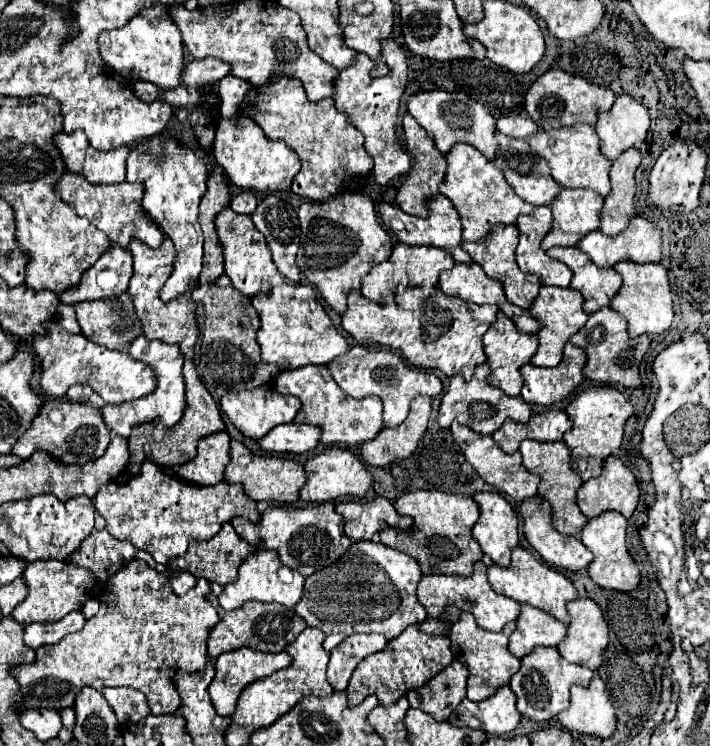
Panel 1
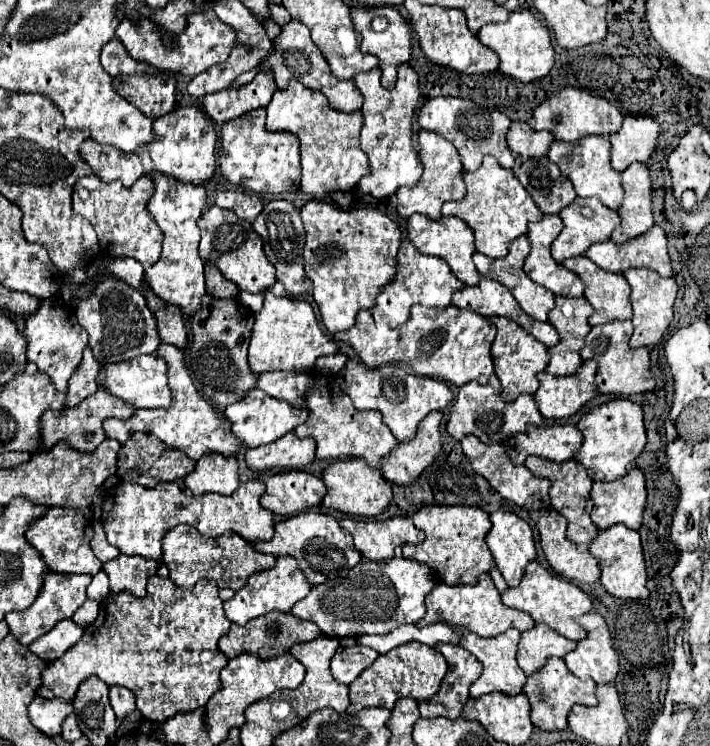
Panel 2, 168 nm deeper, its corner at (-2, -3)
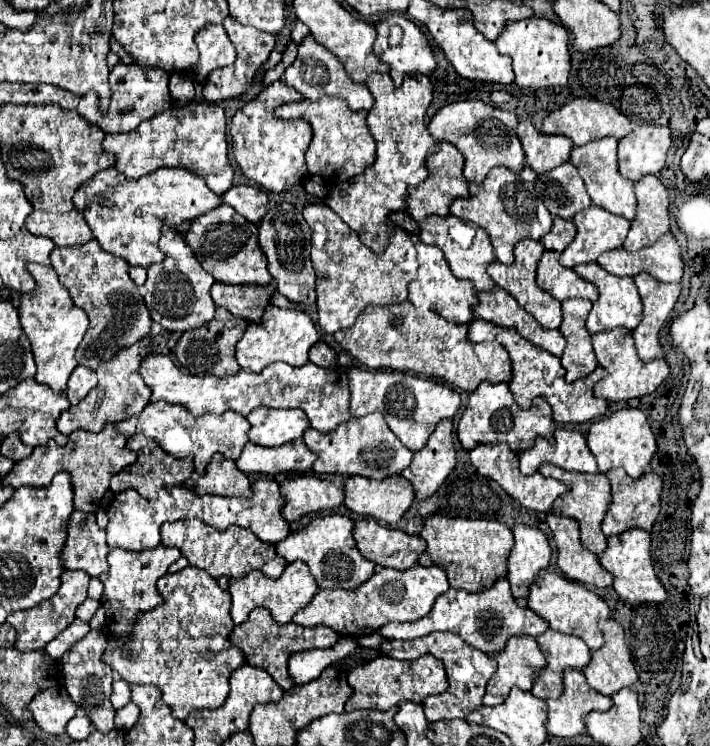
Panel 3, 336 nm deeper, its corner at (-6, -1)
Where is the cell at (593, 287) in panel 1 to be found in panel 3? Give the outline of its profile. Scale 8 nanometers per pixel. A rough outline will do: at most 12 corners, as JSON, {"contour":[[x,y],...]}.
{"contour":[[598,263],[574,269],[600,291],[588,331],[634,329],[642,301],[634,279]]}

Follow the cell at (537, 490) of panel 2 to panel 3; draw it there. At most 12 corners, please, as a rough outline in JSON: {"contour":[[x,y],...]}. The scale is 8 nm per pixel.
{"contour":[[504,443],[476,445],[470,461],[526,509],[548,513],[566,491],[540,473],[522,475]]}

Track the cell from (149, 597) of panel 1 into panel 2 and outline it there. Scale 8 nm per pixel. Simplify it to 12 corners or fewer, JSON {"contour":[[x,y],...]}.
{"contour":[[216,583],[104,599],[38,695],[98,675],[162,723],[222,687]]}

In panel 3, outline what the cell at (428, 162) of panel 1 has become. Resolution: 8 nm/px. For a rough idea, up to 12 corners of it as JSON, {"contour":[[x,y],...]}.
{"contour":[[438,143],[426,159],[428,177],[408,187],[406,209],[420,223],[446,217],[468,197],[462,153]]}

